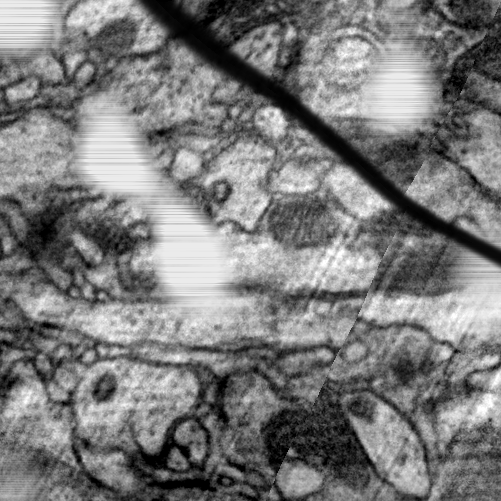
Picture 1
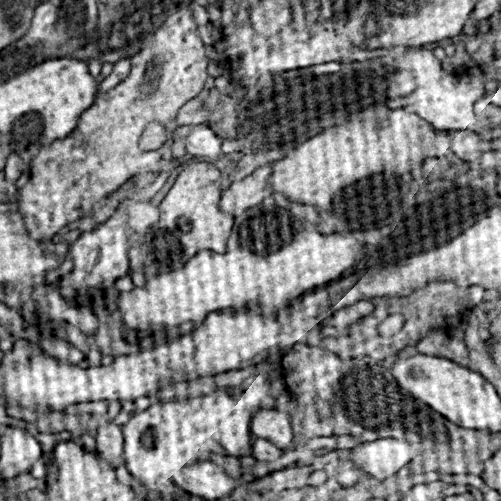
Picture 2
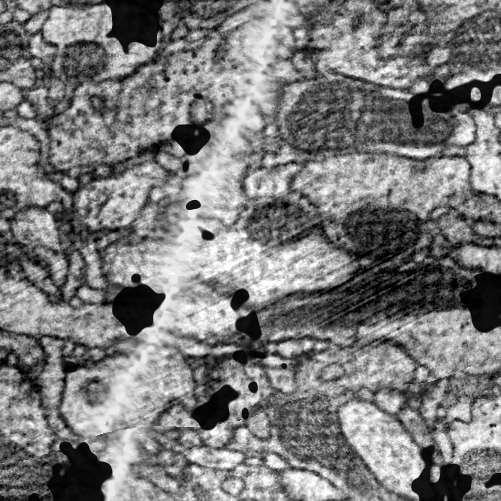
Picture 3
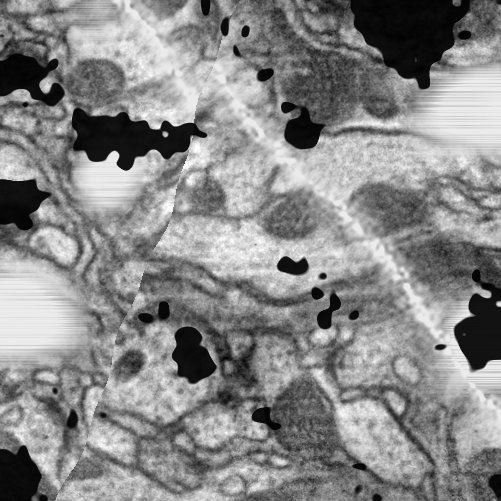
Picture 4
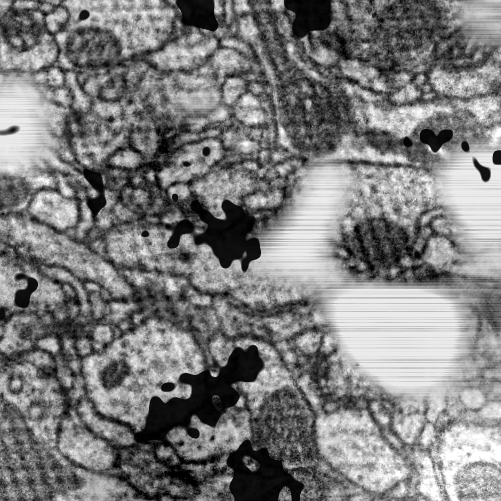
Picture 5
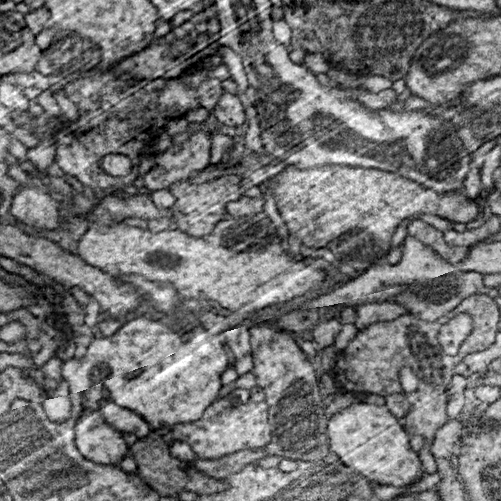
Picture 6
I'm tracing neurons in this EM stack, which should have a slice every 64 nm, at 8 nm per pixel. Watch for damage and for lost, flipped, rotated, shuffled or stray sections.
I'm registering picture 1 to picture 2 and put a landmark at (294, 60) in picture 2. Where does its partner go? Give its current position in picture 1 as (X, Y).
(358, 109)

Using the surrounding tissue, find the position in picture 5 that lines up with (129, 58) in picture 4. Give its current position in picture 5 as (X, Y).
(127, 27)

